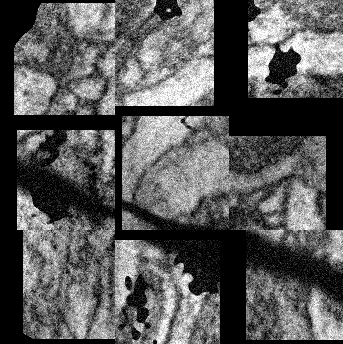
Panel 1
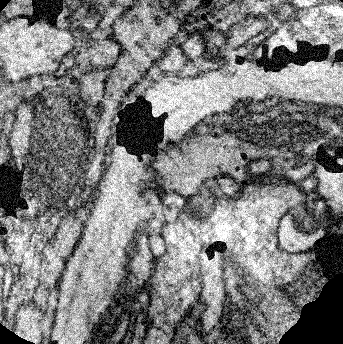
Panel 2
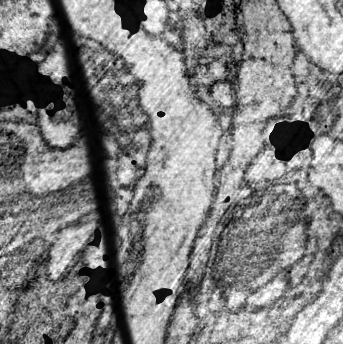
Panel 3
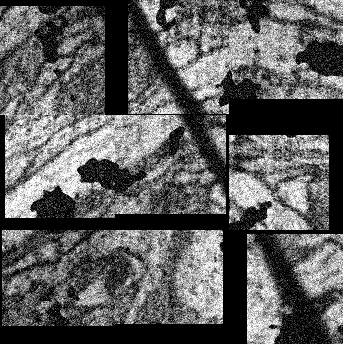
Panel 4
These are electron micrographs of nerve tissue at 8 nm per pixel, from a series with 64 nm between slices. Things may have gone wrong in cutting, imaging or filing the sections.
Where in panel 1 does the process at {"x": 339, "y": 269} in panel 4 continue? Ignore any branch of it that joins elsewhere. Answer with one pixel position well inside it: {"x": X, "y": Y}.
{"x": 303, "y": 225}

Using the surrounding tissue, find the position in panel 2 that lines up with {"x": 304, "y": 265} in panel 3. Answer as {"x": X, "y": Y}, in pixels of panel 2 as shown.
{"x": 2, "y": 147}

